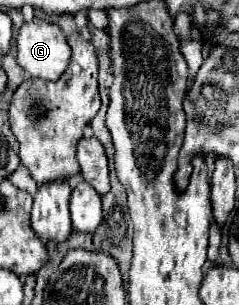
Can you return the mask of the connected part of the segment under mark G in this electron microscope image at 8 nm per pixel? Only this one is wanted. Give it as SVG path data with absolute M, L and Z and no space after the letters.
M43 18L25 22L17 38L17 62L33 78L57 80L69 66L71 48L57 24Z

